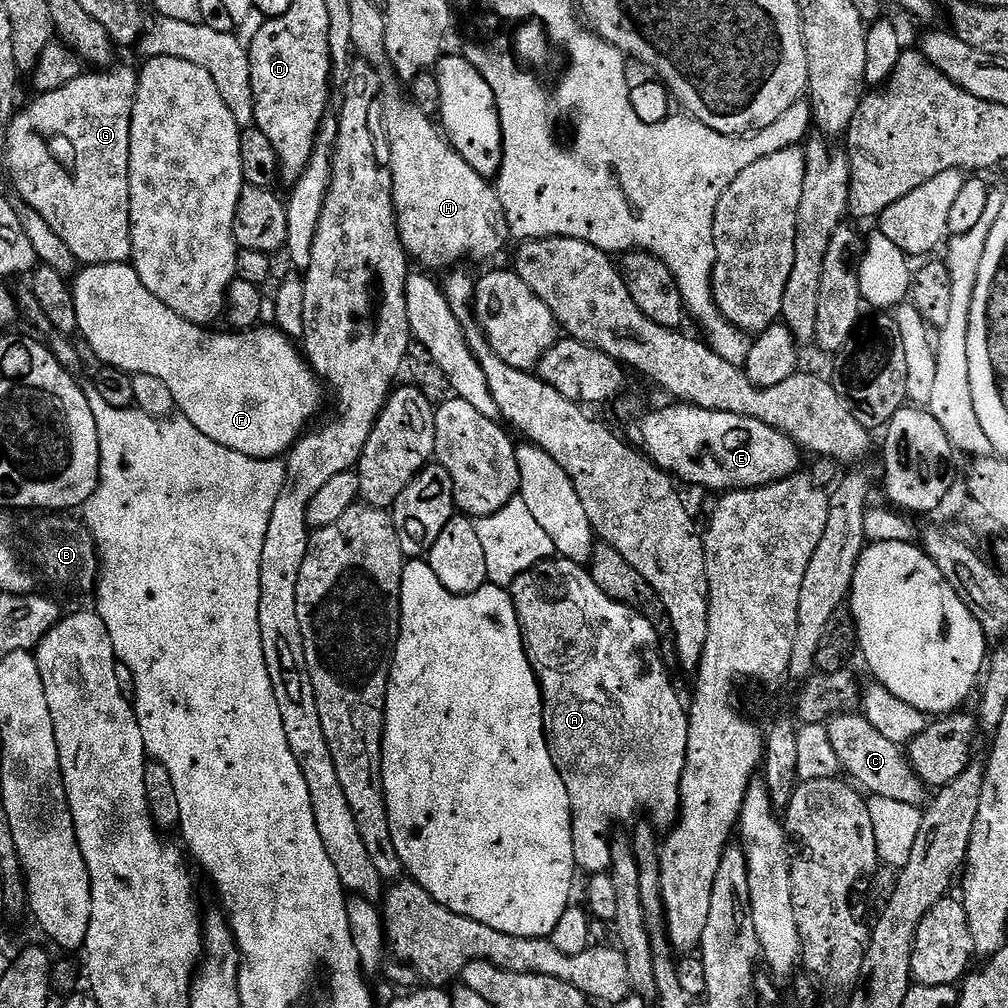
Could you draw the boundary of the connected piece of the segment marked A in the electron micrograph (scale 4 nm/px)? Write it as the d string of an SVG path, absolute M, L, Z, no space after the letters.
M553 558L535 564L529 572L518 577L510 585L510 595L516 607L516 617L520 623L520 633L524 639L524 649L528 655L530 666L540 683L540 693L544 699L544 736L548 739L548 749L552 755L554 766L566 782L566 794L570 794L570 810L572 811L572 837L574 838L574 858L576 867L581 873L607 873L612 866L612 827L619 820L628 820L635 812L648 808L652 815L651 823L657 829L668 830L675 825L680 814L680 783L682 770L686 766L686 750L688 749L688 714L686 704L680 701L672 680L668 677L668 668L664 665L664 656L660 653L660 642L656 638L653 621L641 612L635 612L630 606L602 594L592 580L592 573L587 567L575 564L573 560Z

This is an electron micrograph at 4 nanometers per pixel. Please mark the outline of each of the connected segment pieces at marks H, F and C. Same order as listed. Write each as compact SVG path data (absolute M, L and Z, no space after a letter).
M400 96L386 100L386 164L392 174L392 205L404 251L424 270L448 270L459 265L459 260L484 260L498 255L510 240L510 233L495 187L452 149L431 117Z
M128 262L81 267L70 287L76 311L76 332L101 360L99 363L129 374L150 375L164 382L173 395L175 407L184 411L181 412L183 419L198 426L206 438L255 460L275 460L283 457L313 423L311 420L324 400L325 389L301 349L297 345L295 348L292 345L295 343L279 328L257 326L251 330L212 332L207 327L191 324L158 302L158 298L142 286L135 268Z
M863 714L833 716L827 721L826 727L828 741L830 746L834 746L834 754L838 754L841 769L845 773L848 771L847 775L861 789L869 788L872 796L894 798L894 802L906 802L917 806L925 803L926 786L908 763L907 755L902 751L901 745L890 742L890 738L882 738L882 734L878 734L878 730L870 726L870 722Z

